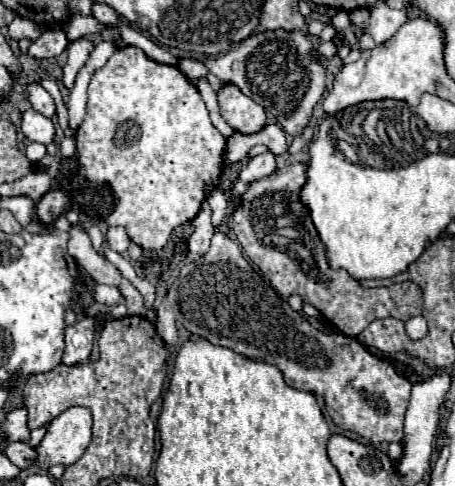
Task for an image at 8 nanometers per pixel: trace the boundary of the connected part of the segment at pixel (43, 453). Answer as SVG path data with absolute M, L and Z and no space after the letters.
M69 407L55 417L45 439L37 445L37 465L49 469L51 465L73 465L91 443L93 415L89 407Z

